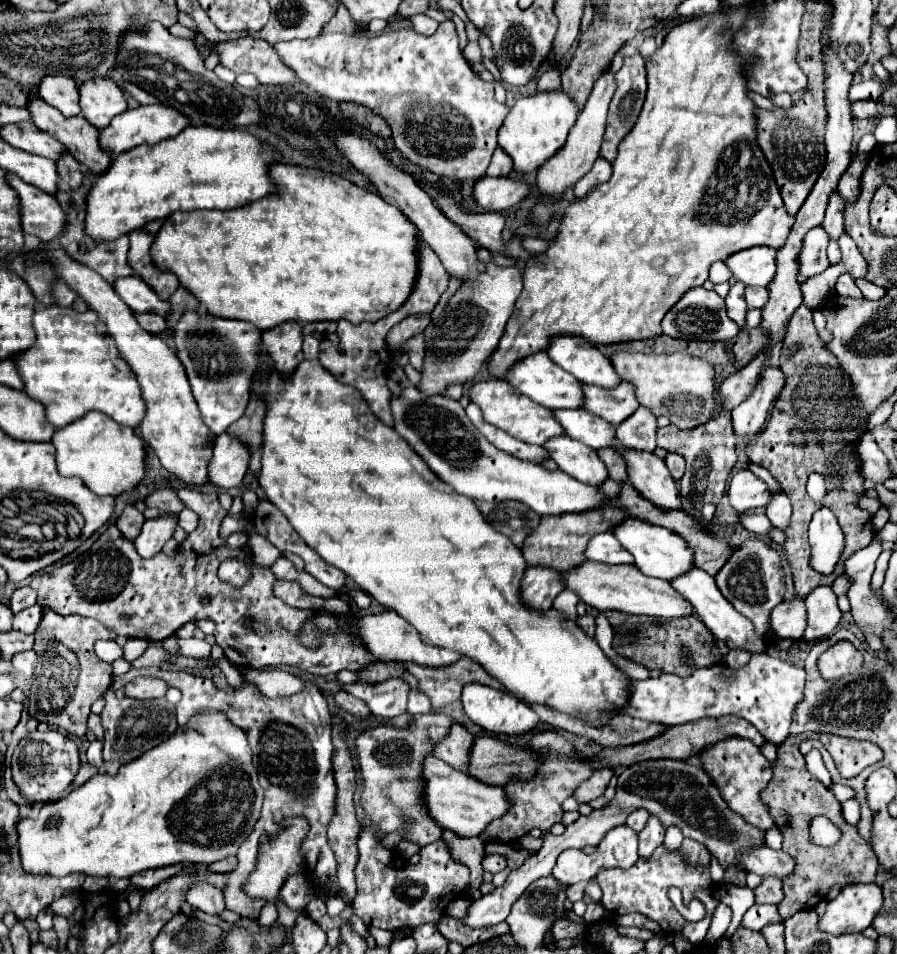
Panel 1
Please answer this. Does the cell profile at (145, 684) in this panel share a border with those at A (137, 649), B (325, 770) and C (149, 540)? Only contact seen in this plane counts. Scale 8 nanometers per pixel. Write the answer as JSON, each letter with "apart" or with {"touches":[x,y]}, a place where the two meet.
{"A":"apart","B":{"touches":[148,676]},"C":"apart"}

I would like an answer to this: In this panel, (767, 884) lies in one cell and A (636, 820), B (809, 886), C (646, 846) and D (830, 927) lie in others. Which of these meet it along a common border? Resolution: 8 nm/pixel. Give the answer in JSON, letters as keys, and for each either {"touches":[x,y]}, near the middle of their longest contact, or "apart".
{"A":"apart","B":{"touches":[783,893]},"C":"apart","D":"apart"}

